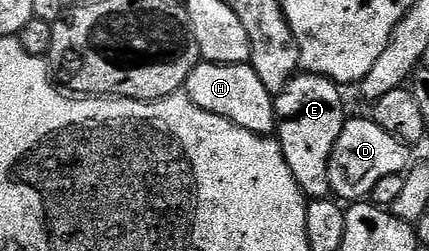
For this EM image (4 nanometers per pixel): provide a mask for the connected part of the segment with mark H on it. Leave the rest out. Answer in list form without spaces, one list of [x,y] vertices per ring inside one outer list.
[[[198,61],[191,76],[185,81],[184,93],[203,112],[211,112],[215,116],[223,116],[231,120],[239,128],[247,128],[247,132],[255,132],[262,136],[274,133],[277,121],[277,108],[274,95],[267,92],[267,84],[259,80],[259,72],[251,64],[219,64],[218,62]]]

